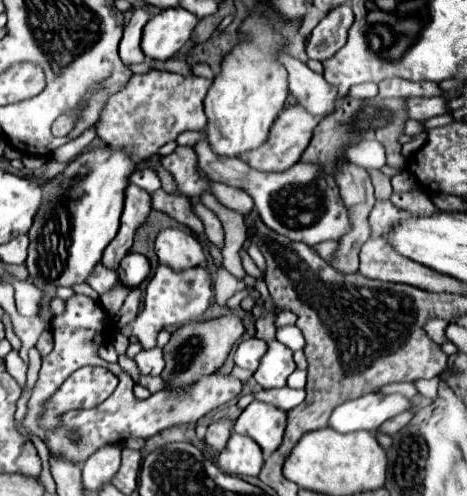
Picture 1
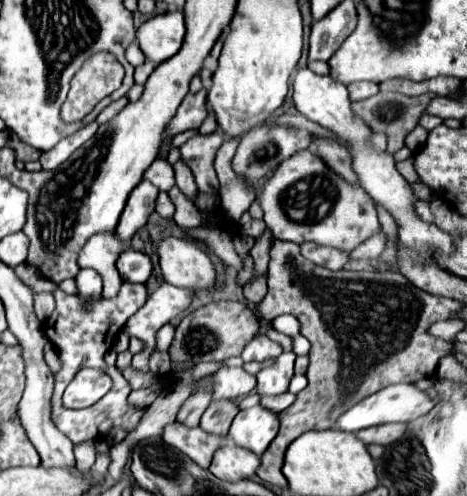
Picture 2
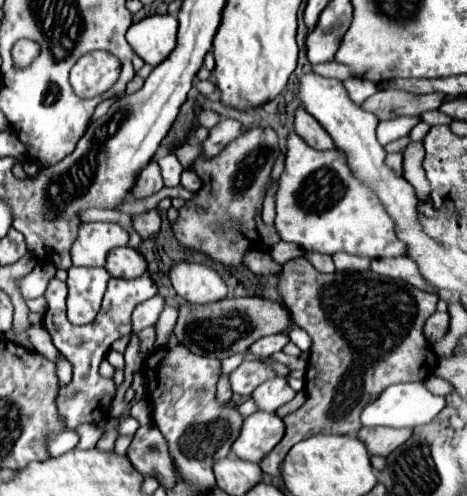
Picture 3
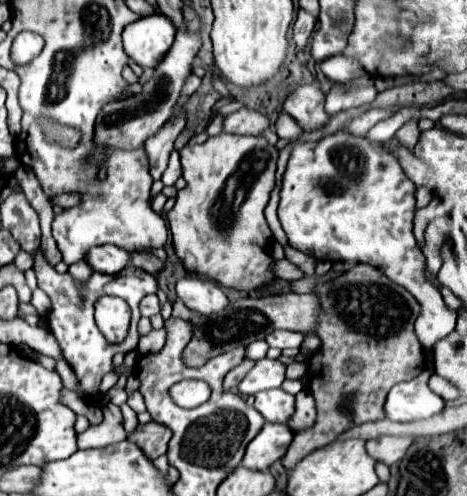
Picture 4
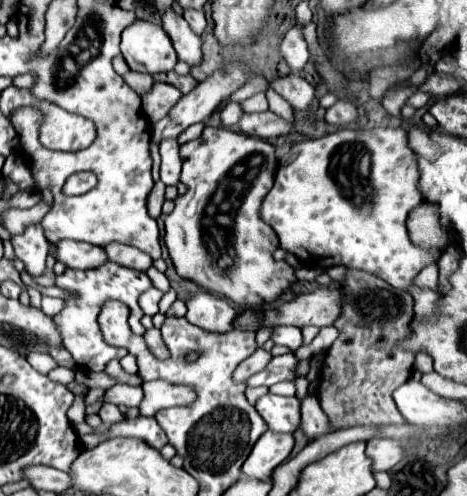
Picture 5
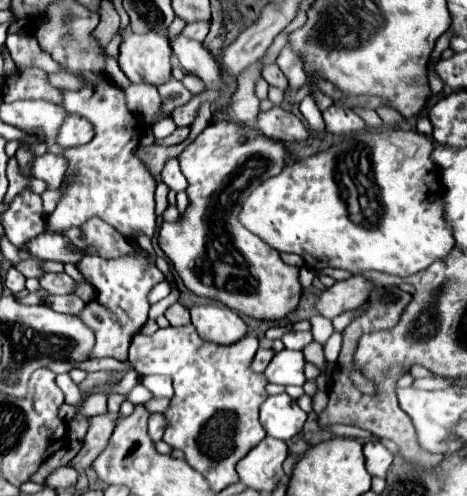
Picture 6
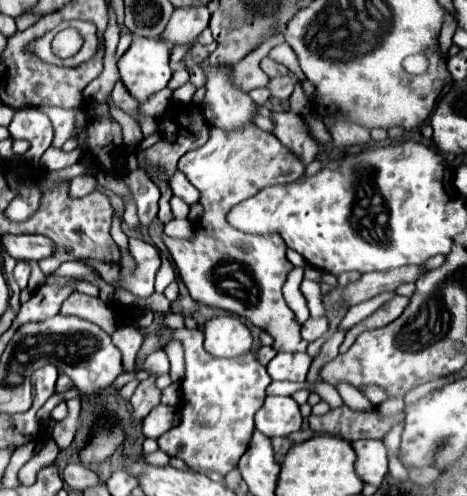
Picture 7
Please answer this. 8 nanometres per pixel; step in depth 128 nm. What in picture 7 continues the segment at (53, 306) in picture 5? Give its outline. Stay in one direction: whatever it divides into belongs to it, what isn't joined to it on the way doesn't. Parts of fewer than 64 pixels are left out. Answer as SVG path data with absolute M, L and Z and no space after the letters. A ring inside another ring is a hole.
M78 292L68 296L68 300L64 300L60 312L92 320L98 326L102 326L108 334L112 334L116 330L116 326L118 326L116 316L112 314L112 306L106 306L100 298L92 298L92 296L78 294Z

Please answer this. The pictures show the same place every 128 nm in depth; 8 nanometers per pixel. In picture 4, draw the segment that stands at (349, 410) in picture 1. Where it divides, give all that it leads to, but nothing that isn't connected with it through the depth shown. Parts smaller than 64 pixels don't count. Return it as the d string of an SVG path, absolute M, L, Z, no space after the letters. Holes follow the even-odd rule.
M428 370L420 376L396 384L386 398L384 418L392 422L414 422L426 420L440 414L444 400L428 388Z

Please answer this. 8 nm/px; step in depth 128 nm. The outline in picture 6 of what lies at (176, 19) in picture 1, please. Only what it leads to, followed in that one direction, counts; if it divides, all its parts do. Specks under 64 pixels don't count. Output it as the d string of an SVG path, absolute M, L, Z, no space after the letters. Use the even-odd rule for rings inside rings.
M128 32L120 44L118 64L130 82L148 82L152 86L170 80L172 48L164 34Z

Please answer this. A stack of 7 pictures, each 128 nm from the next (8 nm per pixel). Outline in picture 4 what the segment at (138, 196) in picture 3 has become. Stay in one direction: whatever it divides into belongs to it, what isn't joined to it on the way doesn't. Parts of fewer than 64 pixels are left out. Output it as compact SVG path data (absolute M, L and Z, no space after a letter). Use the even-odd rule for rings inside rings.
M176 110L176 116L172 116L172 120L168 124L164 124L164 128L160 128L160 132L156 136L152 136L146 142L146 154L148 154L148 164L150 164L150 176L154 180L162 178L162 172L166 170L168 164L168 156L172 152L174 140L178 138L178 134L182 132L186 120L182 110Z

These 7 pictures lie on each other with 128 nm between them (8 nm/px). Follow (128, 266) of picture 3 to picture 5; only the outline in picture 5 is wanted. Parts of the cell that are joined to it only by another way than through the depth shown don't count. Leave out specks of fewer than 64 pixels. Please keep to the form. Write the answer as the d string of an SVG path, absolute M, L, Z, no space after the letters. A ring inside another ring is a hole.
M62 240L54 246L56 246L56 258L74 270L100 268L108 262L108 256L104 248L100 246L92 246L86 242L74 242L74 240Z

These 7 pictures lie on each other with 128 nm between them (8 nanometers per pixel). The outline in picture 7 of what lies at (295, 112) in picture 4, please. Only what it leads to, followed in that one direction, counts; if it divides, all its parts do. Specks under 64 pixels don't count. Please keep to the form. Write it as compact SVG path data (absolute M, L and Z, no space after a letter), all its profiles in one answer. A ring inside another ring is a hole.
M264 58L264 60L260 62L260 68L262 68L270 78L276 78L276 76L287 75L289 73L289 70L286 70L282 64L272 62L270 58Z

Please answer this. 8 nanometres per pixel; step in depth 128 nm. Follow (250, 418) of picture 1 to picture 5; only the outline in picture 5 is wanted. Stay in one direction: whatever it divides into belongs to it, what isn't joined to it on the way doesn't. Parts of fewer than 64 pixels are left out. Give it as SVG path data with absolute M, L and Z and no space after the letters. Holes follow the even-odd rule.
M264 432L260 440L254 444L250 456L246 458L242 466L242 474L248 478L258 478L258 480L268 480L278 464L282 464L294 448L294 436L284 434L280 436L278 432Z

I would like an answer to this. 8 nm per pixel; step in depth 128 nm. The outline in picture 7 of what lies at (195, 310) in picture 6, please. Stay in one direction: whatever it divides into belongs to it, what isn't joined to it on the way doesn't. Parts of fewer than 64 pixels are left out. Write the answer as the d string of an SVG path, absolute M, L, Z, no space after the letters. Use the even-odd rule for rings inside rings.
M220 314L204 322L204 348L212 356L232 358L248 352L252 334L248 326L234 314Z

